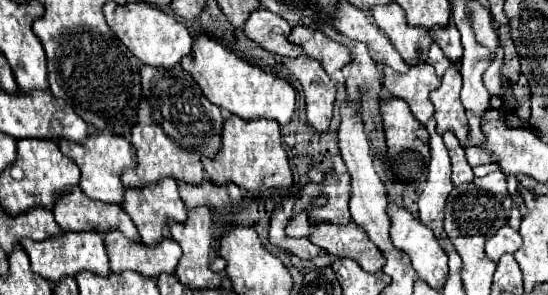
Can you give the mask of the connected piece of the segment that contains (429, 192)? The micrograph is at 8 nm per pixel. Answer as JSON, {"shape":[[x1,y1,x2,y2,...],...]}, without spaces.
{"shape":[[434,119,426,123,428,135,430,135,430,165,428,165,428,177,426,177,426,189,418,197,418,211,420,221,424,223,442,223,440,215,448,197,448,191,452,191,450,181,450,157,444,147,442,135,436,131]]}

